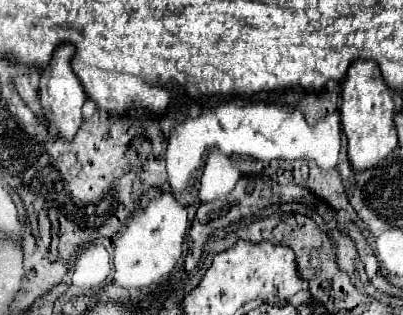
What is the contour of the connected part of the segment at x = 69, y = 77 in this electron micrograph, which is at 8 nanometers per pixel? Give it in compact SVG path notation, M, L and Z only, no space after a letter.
M63 44L61 48L57 48L55 54L53 54L51 64L41 72L41 88L39 88L39 100L41 100L47 124L53 128L57 138L63 138L67 142L73 140L75 132L83 124L81 108L83 108L85 100L87 100L79 78L71 70L71 64L69 64L71 56L73 56L73 46L71 44Z

